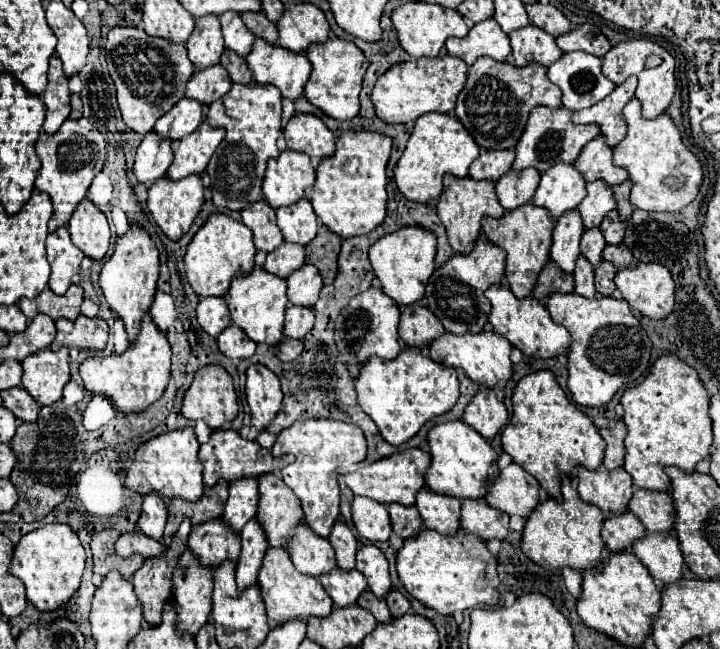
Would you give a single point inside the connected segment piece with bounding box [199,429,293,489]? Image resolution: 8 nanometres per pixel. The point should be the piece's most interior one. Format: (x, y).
(228, 456)

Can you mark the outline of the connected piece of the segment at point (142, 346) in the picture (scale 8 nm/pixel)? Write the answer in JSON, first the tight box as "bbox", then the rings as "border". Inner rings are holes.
{"bbox":[79,315,171,413],"border":[[[147,315],[143,319],[137,341],[129,345],[123,355],[93,355],[79,365],[79,373],[83,379],[83,387],[91,395],[107,397],[117,413],[143,413],[165,393],[165,387],[171,377],[171,347],[167,337],[155,327],[151,315]]]}

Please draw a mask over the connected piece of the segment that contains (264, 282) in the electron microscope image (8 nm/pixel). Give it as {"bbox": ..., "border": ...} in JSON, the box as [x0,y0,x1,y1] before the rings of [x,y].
{"bbox":[227,267,287,347],"border":[[[255,267],[253,273],[247,277],[237,277],[231,283],[227,305],[231,311],[233,325],[241,327],[255,343],[265,343],[269,347],[275,347],[283,341],[283,315],[287,309],[287,281],[263,271],[261,267]]]}

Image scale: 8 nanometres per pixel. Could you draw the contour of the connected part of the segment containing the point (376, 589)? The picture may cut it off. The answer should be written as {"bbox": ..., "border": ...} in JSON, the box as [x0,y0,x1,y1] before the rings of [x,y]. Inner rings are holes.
{"bbox":[357,545,391,599],"border":[[[363,545],[357,551],[357,569],[367,577],[369,589],[375,593],[375,597],[381,599],[391,591],[387,559],[375,545]]]}

